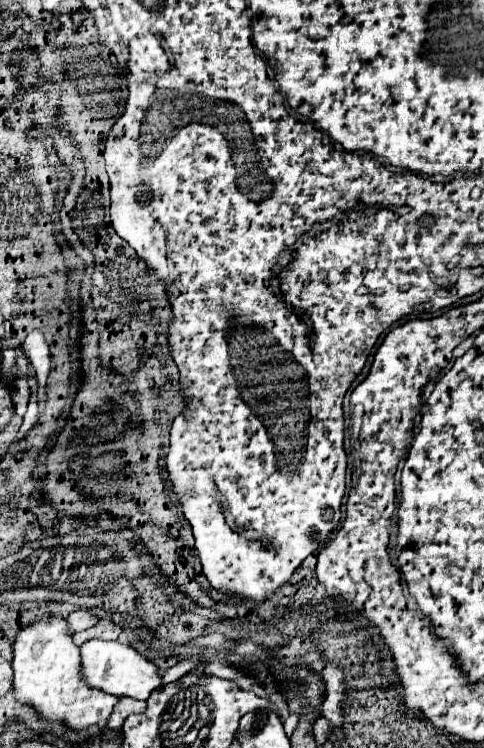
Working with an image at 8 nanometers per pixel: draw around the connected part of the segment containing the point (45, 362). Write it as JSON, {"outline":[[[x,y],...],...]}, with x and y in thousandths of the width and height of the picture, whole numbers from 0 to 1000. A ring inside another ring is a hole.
{"outline":[[[70,441],[54,449],[45,465],[74,497],[74,505],[79,505],[79,535],[83,535],[83,551],[87,551],[91,516],[95,516],[95,505],[103,497],[103,468],[99,468],[99,460],[95,460],[87,444],[79,444],[79,441]]]}

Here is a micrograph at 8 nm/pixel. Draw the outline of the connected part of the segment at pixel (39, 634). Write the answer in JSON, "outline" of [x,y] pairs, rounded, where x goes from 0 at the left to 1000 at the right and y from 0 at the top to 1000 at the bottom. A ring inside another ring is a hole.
{"outline":[[[103,824],[74,834],[62,834],[37,848],[25,866],[25,928],[37,939],[62,941],[87,963],[132,965],[132,971],[153,979],[182,976],[194,968],[202,968],[207,973],[219,971],[244,933],[211,922],[190,922],[169,912],[169,906],[161,904],[165,866],[149,861],[149,848],[140,845],[132,826]]]}

